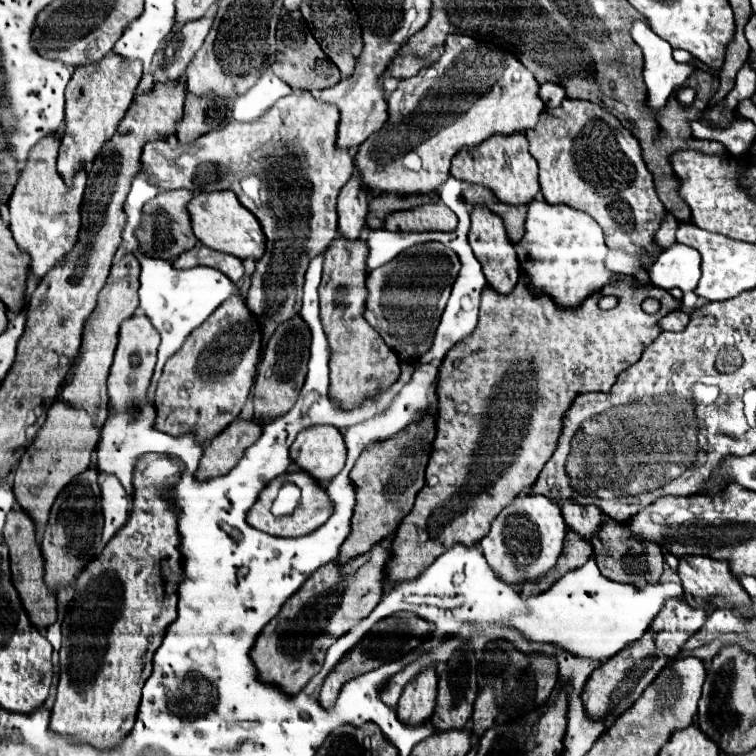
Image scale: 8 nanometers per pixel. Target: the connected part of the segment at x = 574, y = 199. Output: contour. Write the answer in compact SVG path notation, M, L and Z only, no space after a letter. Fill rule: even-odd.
M564 99L560 107L546 109L538 125L534 129L528 129L526 135L530 141L530 155L538 161L540 167L540 187L546 201L550 201L552 205L564 203L590 213L604 229L608 247L622 247L626 251L638 251L638 247L644 247L650 257L658 257L660 249L654 249L652 237L666 209L656 195L654 179L646 169L638 139L608 109L584 99ZM590 127L596 129L596 133L602 131L604 135L584 135L584 129Z

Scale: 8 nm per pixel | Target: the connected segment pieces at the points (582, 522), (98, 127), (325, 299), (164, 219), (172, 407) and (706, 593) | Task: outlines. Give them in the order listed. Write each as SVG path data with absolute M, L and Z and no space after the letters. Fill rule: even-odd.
M566 499L560 507L566 525L586 539L590 539L594 529L598 529L598 523L602 523L602 511L596 505L578 505L576 501Z
M108 53L100 61L76 67L66 87L66 129L58 153L58 171L62 173L66 185L70 185L70 179L74 171L80 167L80 163L88 167L90 161L96 159L106 139L114 135L118 121L124 117L126 109L134 99L140 79L142 79L142 63L140 61L126 63L126 59L118 53Z
M340 235L324 251L324 275L322 275L322 283L320 283L320 319L322 319L322 325L324 325L326 333L328 333L328 341L330 341L330 349L332 349L330 397L334 397L334 401L338 401L346 409L354 407L364 395L372 395L372 393L376 393L380 389L390 387L394 383L394 379L398 379L398 373L400 373L398 355L382 341L382 337L364 319L366 297L368 297L366 259L368 259L368 243L364 239L350 241L350 239Z
M174 189L174 191L162 191L156 199L144 205L142 229L138 231L142 251L154 257L168 257L168 261L174 261L178 255L182 255L184 251L192 249L198 243L198 239L192 233L192 225L190 225L190 213L188 213L190 201L192 201L192 191Z
M234 293L206 319L206 325L194 329L182 349L166 361L154 399L158 429L164 429L164 433L170 435L194 431L198 439L210 441L226 425L238 419L244 403L250 399L260 357L260 321L248 309L246 297Z
M684 555L678 561L678 575L684 585L684 597L690 605L710 605L710 597L714 597L714 607L736 607L736 605L748 605L750 595L740 585L738 577L732 573L730 563L702 557L702 555Z

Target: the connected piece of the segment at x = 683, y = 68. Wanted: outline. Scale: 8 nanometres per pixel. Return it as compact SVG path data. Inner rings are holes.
M634 19L630 35L644 53L644 81L646 81L646 89L648 89L648 107L654 113L658 113L658 111L666 109L668 99L676 93L676 89L680 89L684 85L684 81L694 71L694 67L690 63L676 63L674 57L670 55L668 41L656 37L656 33L650 29L650 25L646 25L642 19Z

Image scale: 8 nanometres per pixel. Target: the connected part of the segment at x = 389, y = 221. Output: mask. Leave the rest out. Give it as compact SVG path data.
M428 203L416 209L390 213L386 217L386 229L402 231L450 231L458 225L458 217L444 203Z

